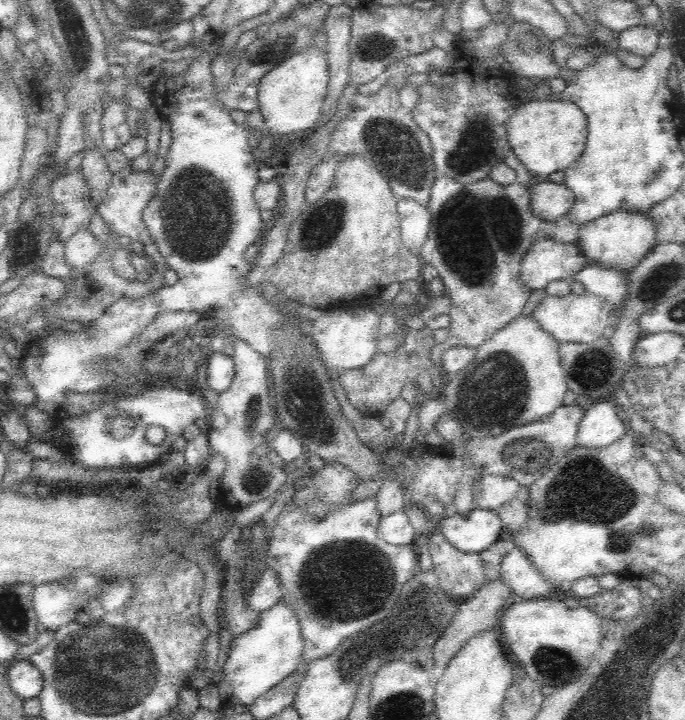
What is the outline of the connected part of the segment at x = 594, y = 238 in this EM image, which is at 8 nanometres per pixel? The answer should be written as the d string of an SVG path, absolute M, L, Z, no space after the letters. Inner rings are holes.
M617 211L581 226L576 244L592 264L627 273L641 262L655 243L656 227L647 214Z

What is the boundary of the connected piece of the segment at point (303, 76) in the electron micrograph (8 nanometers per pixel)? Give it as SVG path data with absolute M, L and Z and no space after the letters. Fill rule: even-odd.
M314 45L304 52L298 52L298 54L286 58L282 64L278 64L270 72L267 72L257 86L257 103L264 117L264 126L268 128L266 134L282 136L282 134L292 134L296 130L312 128L312 124L315 124L320 116L321 104L327 93L328 81L329 70L325 52Z

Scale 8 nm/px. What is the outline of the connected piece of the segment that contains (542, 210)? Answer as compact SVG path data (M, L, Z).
M538 182L530 189L532 213L542 221L559 220L574 204L574 195L564 183Z

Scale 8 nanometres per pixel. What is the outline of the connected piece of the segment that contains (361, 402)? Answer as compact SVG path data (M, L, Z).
M427 326L420 330L409 329L404 331L404 337L406 341L395 352L376 354L370 364L342 372L339 375L338 380L346 391L350 404L354 408L358 408L365 418L382 416L390 401L401 396L402 386L412 384L418 391L417 377L421 373L425 372L431 375L436 384L439 384L445 378L443 371L438 373L438 370L431 366L430 350L436 344L433 338L433 330Z

